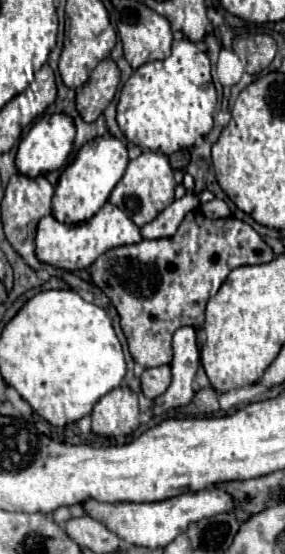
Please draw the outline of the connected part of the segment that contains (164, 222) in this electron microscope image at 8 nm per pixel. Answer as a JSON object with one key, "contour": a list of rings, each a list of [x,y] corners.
{"contour":[[[185,174],[183,186],[187,192],[181,200],[175,200],[153,222],[141,226],[143,238],[169,238],[169,236],[173,236],[177,232],[179,224],[183,222],[185,214],[199,208],[199,196],[195,194],[194,179],[189,174]]]}

